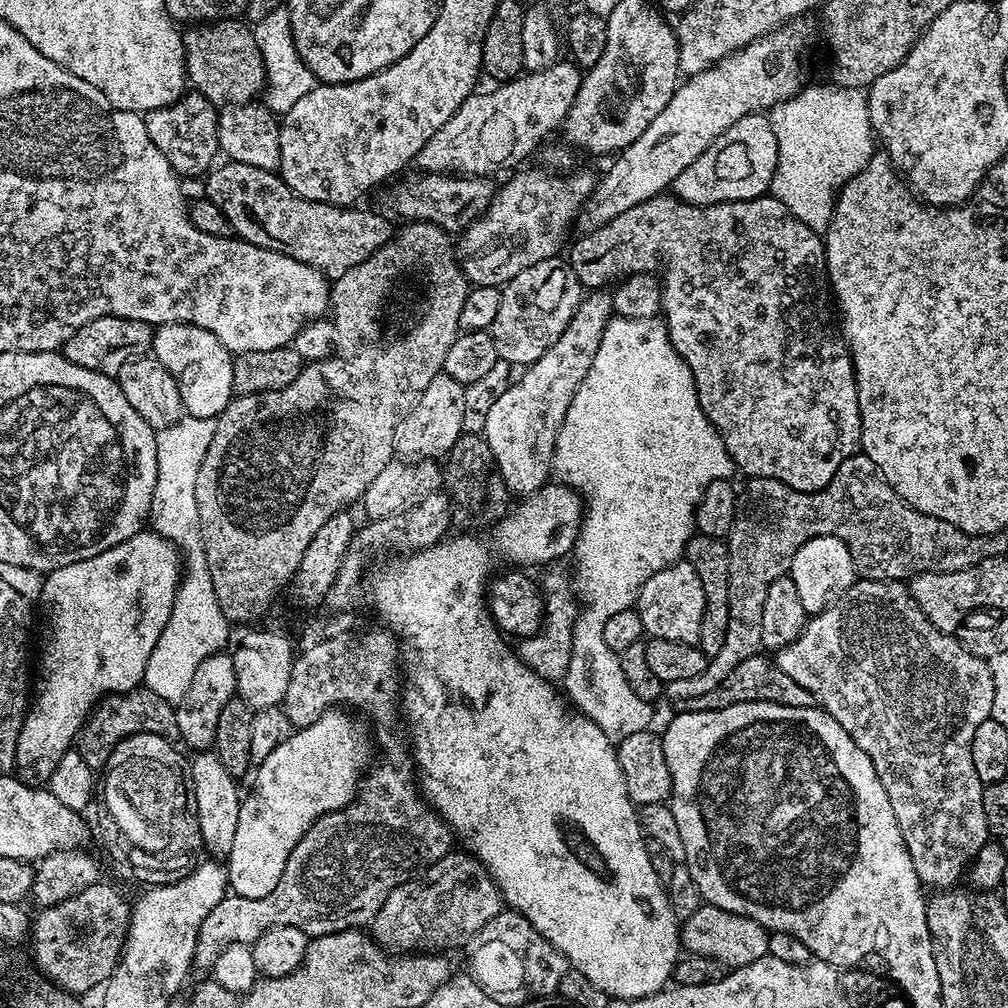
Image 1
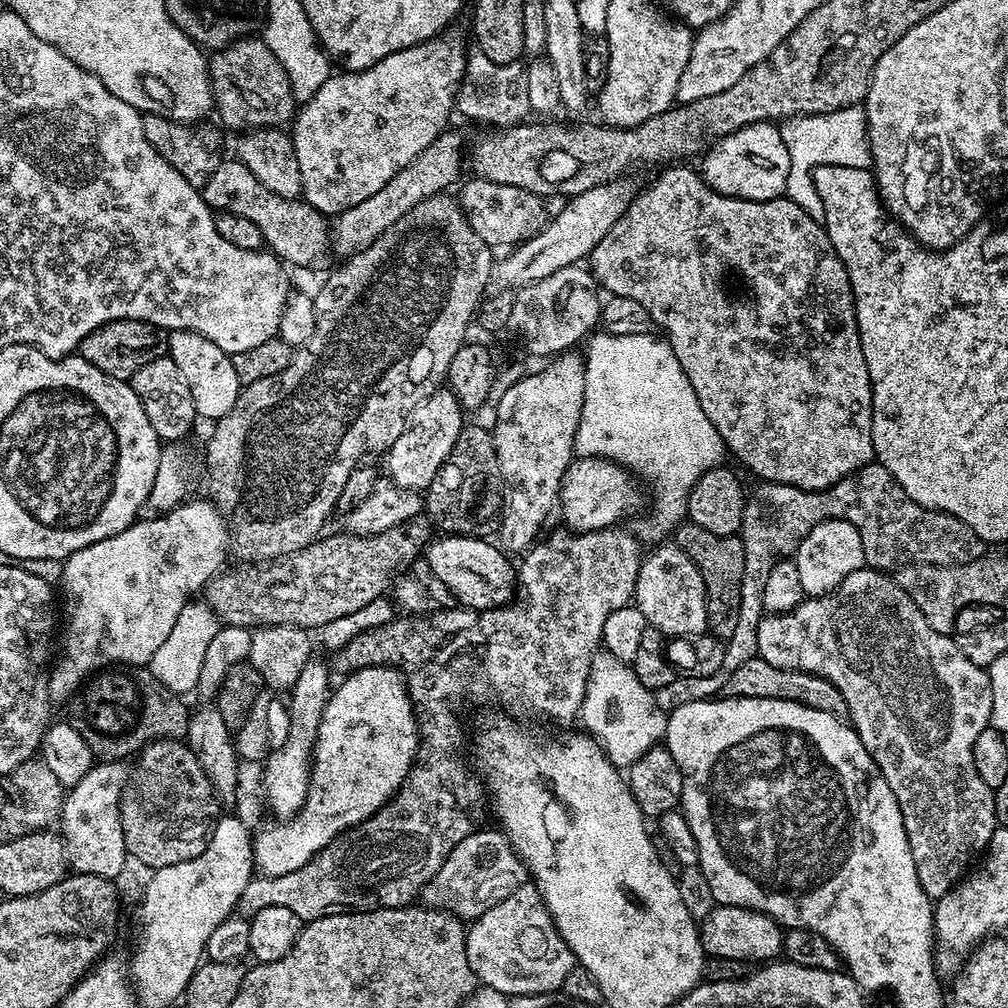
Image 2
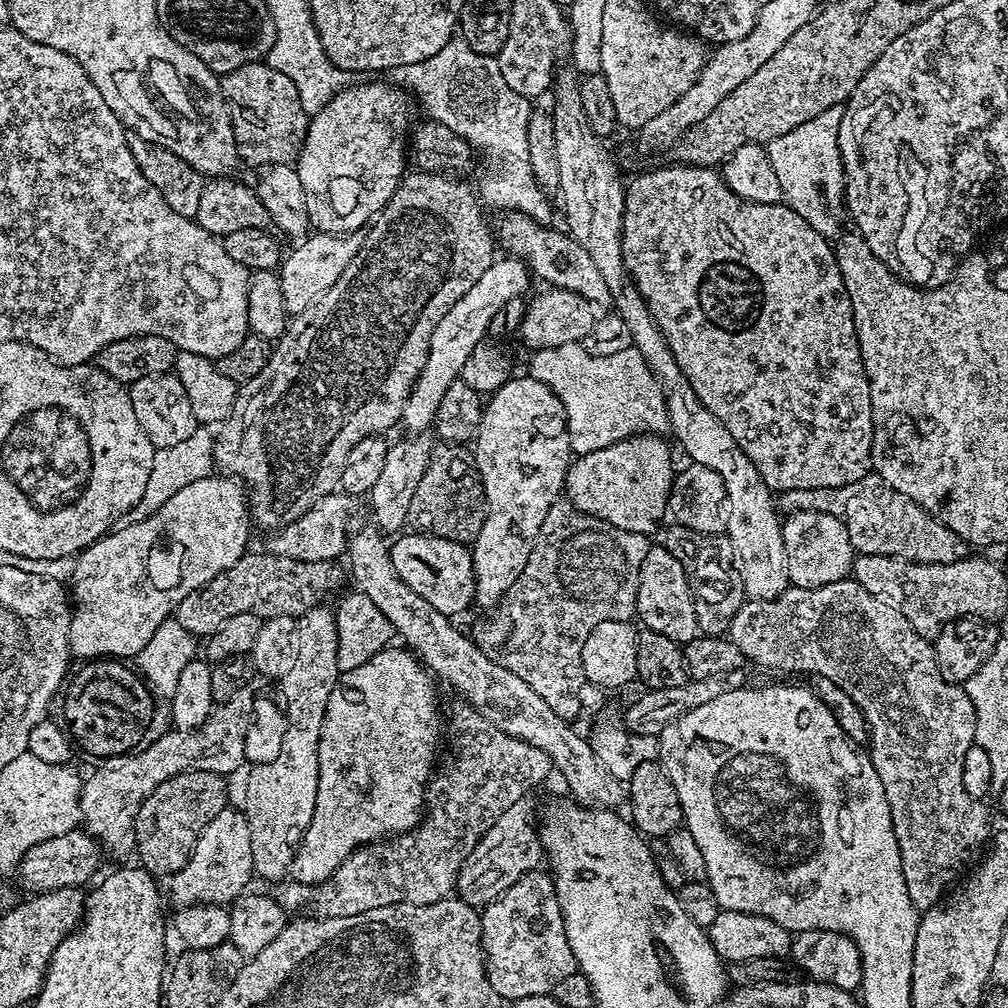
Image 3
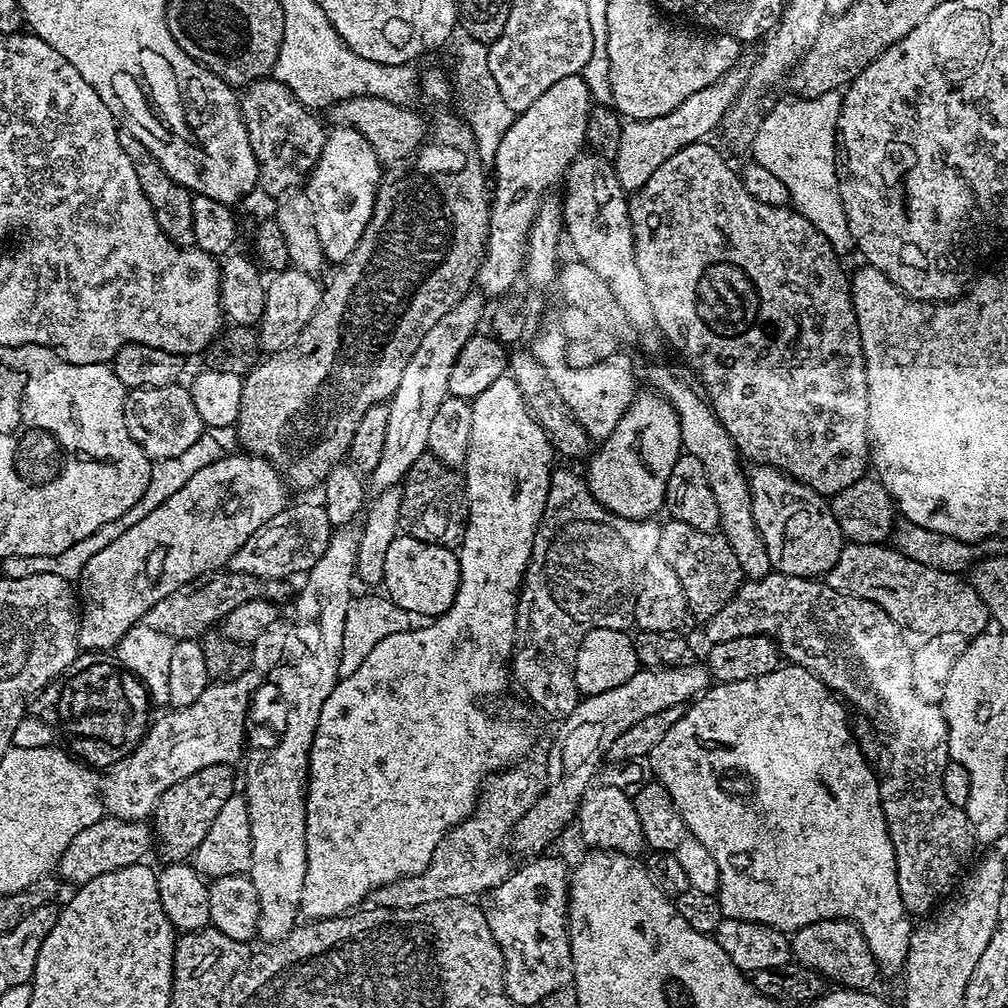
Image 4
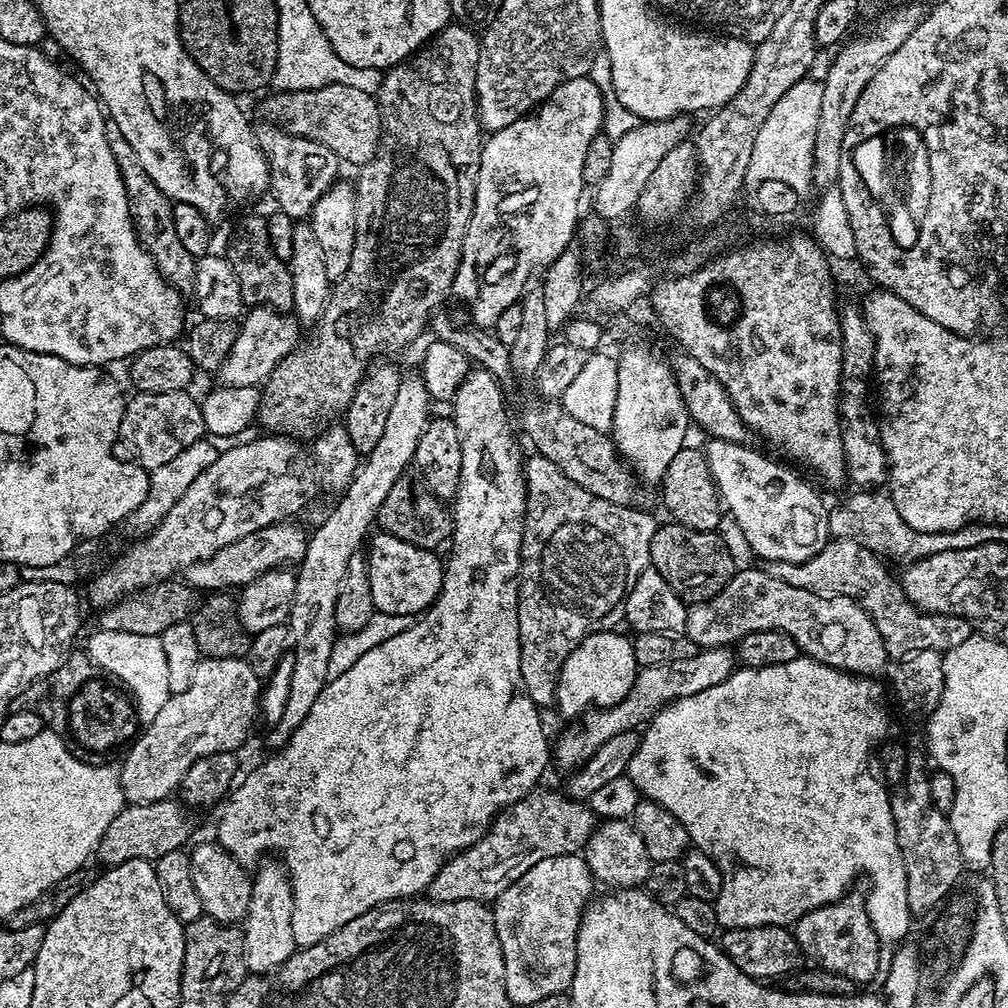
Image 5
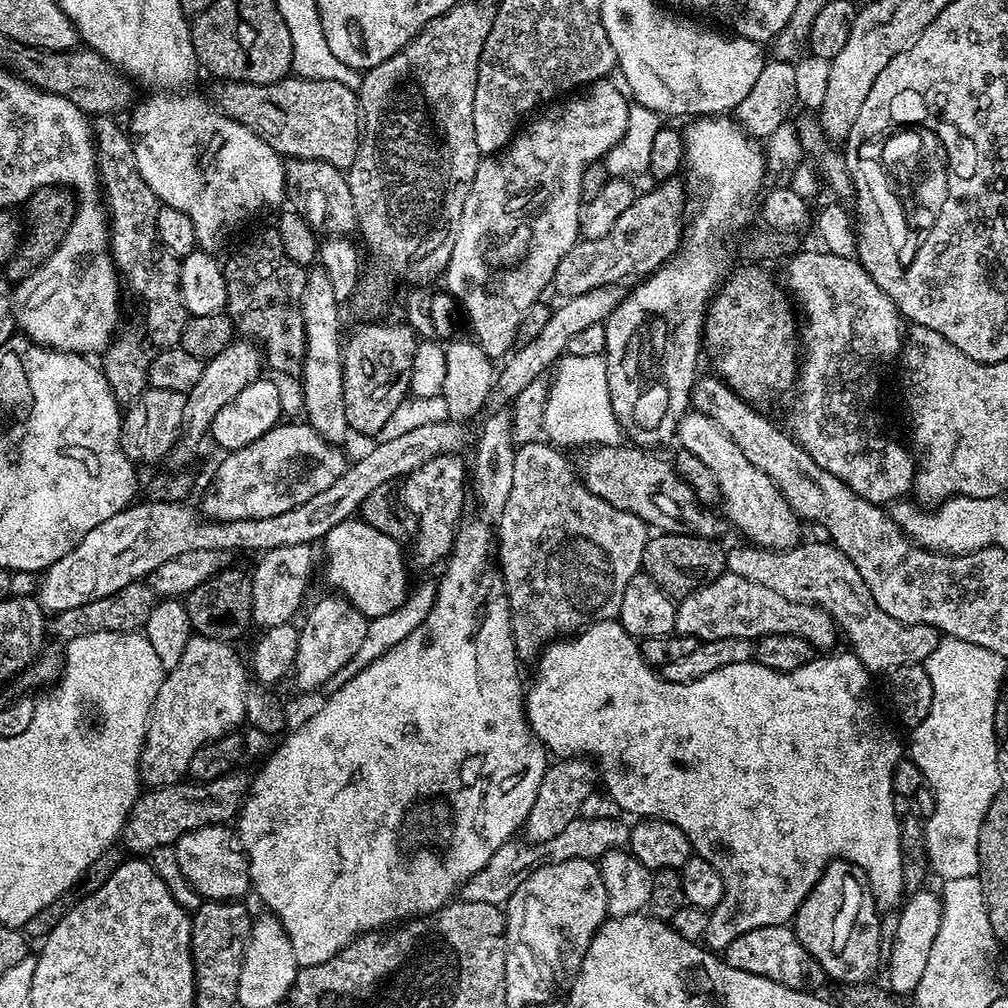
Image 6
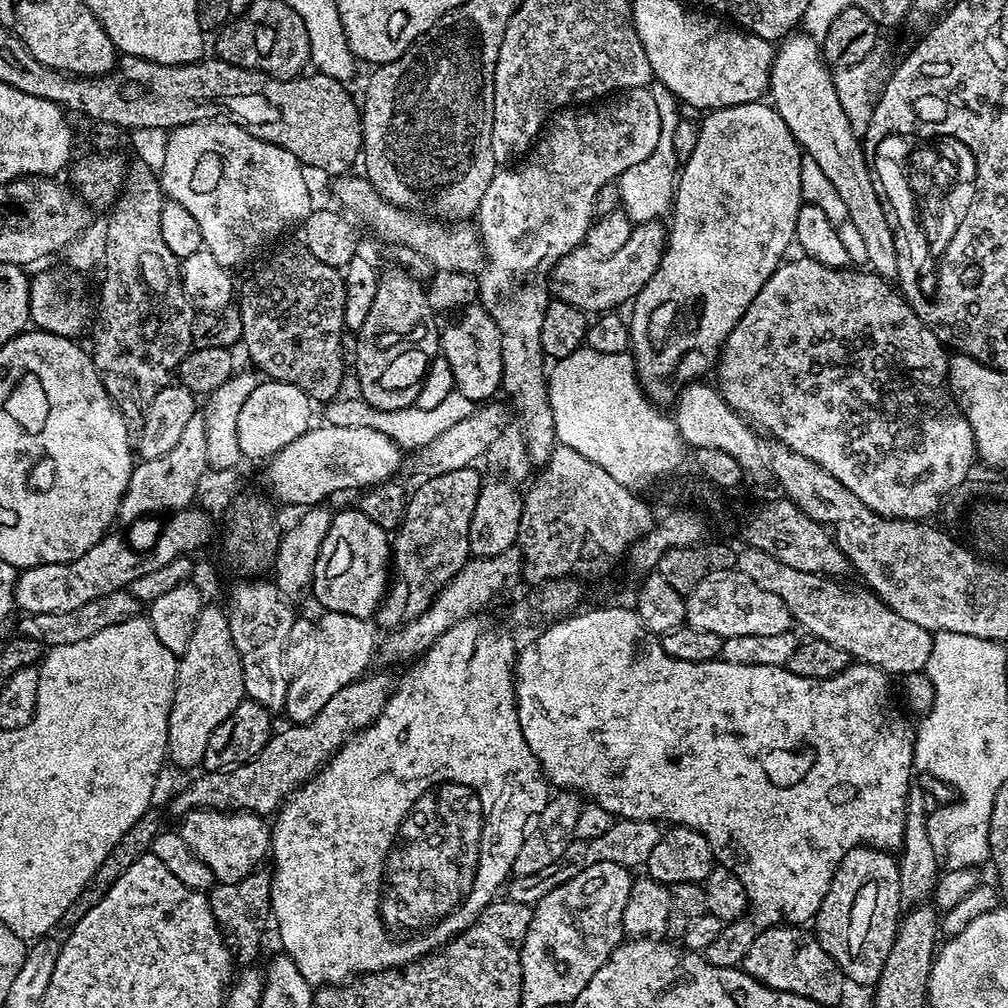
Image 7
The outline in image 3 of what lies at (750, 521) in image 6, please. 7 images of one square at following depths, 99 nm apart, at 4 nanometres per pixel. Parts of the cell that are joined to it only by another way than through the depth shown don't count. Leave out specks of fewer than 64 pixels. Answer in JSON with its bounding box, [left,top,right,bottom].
[783,510,854,587]

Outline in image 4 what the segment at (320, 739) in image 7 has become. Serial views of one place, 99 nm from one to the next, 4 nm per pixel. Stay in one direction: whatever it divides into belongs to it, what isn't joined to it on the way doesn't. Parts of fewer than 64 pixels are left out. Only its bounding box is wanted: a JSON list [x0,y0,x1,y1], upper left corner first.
[58,815,154,886]

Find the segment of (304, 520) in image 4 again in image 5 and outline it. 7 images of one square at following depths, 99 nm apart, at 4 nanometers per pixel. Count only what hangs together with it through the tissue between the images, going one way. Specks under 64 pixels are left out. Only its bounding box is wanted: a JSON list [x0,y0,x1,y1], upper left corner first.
[182,522,310,594]

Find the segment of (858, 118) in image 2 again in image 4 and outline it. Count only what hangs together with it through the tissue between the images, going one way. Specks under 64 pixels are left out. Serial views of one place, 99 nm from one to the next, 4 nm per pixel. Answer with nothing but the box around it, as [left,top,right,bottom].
[750,91,854,254]

